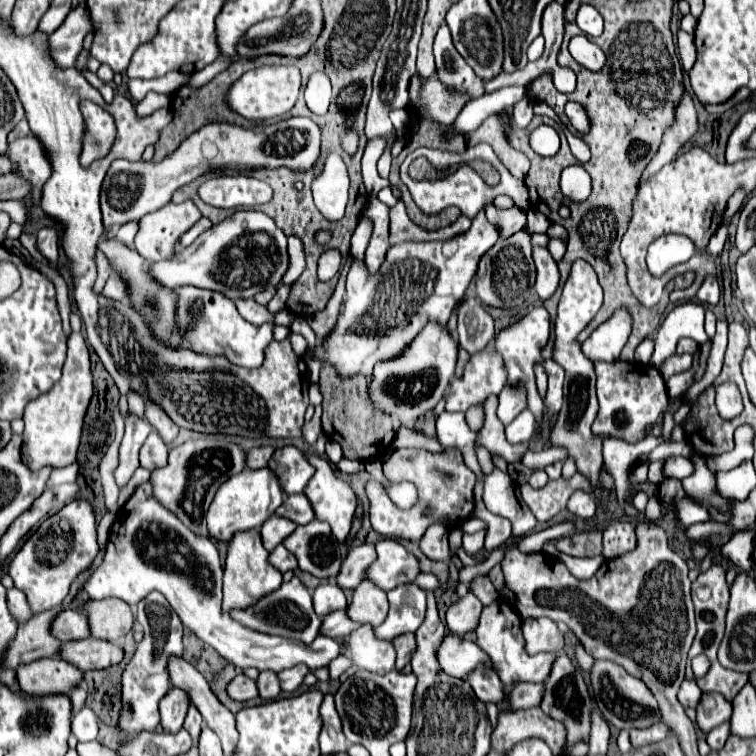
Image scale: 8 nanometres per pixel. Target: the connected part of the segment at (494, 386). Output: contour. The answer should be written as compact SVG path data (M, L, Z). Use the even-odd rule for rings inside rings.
M492 349L470 355L462 377L454 377L450 391L446 395L446 411L466 411L470 405L486 401L488 395L498 395L506 385L506 371L502 369L502 359Z

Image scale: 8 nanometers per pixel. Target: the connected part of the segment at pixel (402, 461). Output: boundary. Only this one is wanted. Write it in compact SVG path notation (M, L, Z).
M456 447L444 449L442 453L428 453L424 449L396 449L386 461L384 461L384 475L392 481L392 483L400 483L400 481L412 481L412 477L416 477L416 487L420 493L420 507L410 509L410 515L406 515L404 519L370 519L372 529L378 531L384 537L392 537L392 539L420 539L424 535L424 531L428 529L428 525L440 521L444 523L444 519L454 519L454 521L466 521L470 517L470 513L474 511L474 497L472 497L472 489L474 489L474 479L476 475L466 467L462 451Z

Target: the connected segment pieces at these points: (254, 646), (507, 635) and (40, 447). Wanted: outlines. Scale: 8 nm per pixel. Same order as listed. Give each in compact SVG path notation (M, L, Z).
M150 481L142 483L122 511L118 511L104 561L84 589L90 599L118 597L130 605L136 605L152 591L160 591L188 629L214 647L224 659L242 669L256 667L260 671L282 671L298 663L318 669L340 655L340 645L332 637L322 635L312 645L302 645L302 641L254 633L226 617L226 613L222 613L222 563L218 549L208 537L194 537L194 533L190 533L190 529L186 529L186 525L154 497Z
M498 599L492 605L482 609L482 615L480 615L480 621L478 621L478 627L476 627L476 637L478 637L476 643L482 651L486 651L492 657L492 663L494 663L498 675L502 677L504 685L520 683L520 681L534 681L534 683L546 681L546 677L550 675L552 663L556 661L556 653L528 655L526 653L526 641L522 637L520 625L522 625L522 619L518 617L516 609L508 601Z
M72 333L68 339L68 357L60 381L48 393L30 401L24 411L26 429L24 429L22 459L26 461L26 465L30 465L30 469L40 469L42 465L64 467L76 461L76 451L84 429L84 417L90 407L92 395L94 395L94 377L92 377L90 351L82 333Z

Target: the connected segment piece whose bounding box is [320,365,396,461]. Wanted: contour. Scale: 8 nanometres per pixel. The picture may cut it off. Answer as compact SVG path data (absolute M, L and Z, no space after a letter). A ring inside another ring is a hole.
M322 365L322 371L320 371L320 391L324 397L322 419L324 419L324 425L332 423L334 433L338 433L340 437L344 457L348 459L366 461L366 459L378 457L382 451L390 447L396 435L392 417L382 417L382 413L374 413L374 409L370 409L370 401L366 401L366 385L368 383L364 375L342 377L334 365Z

